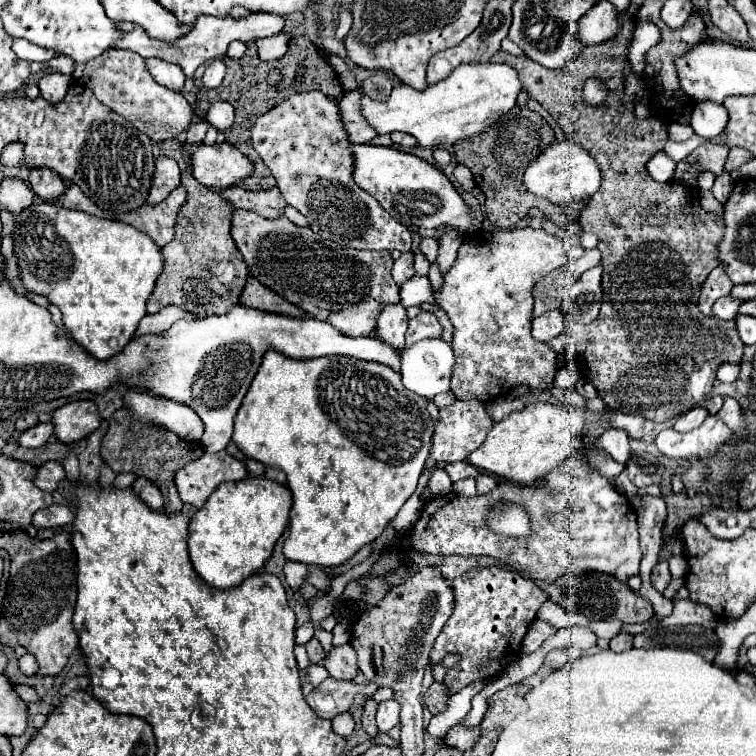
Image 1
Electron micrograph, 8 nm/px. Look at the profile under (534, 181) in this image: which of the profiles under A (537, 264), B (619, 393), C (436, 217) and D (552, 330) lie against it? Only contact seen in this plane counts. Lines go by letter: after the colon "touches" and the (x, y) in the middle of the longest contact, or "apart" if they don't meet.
A: apart
B: touches (594, 162)
C: apart
D: apart

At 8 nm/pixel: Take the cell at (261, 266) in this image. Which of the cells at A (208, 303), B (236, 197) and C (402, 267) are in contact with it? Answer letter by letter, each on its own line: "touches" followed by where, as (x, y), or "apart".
A: touches (236, 245)
B: touches (258, 213)
C: touches (392, 276)

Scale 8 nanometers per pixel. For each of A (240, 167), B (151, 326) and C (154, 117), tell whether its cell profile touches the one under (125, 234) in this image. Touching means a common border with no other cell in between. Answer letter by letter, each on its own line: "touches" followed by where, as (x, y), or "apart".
A: apart
B: touches (138, 324)
C: apart

